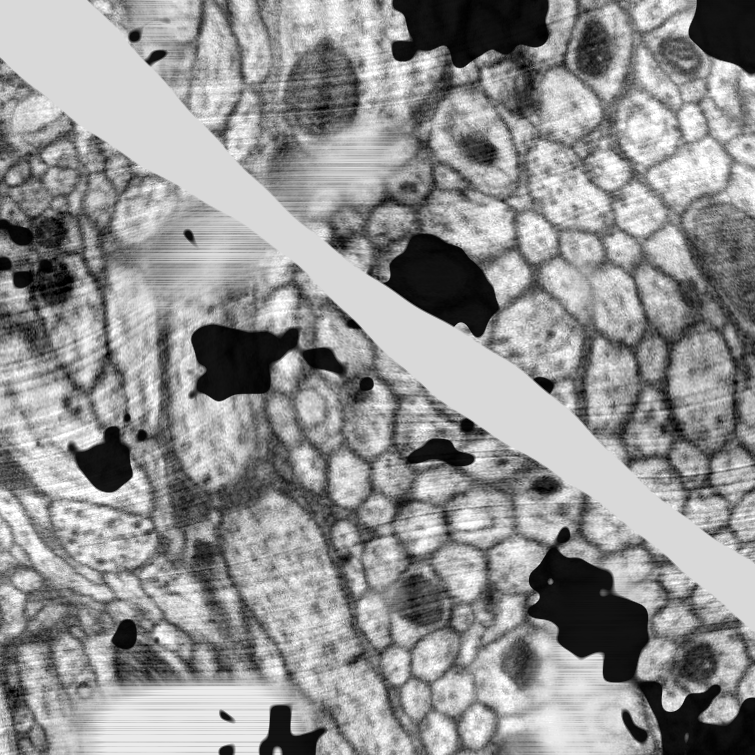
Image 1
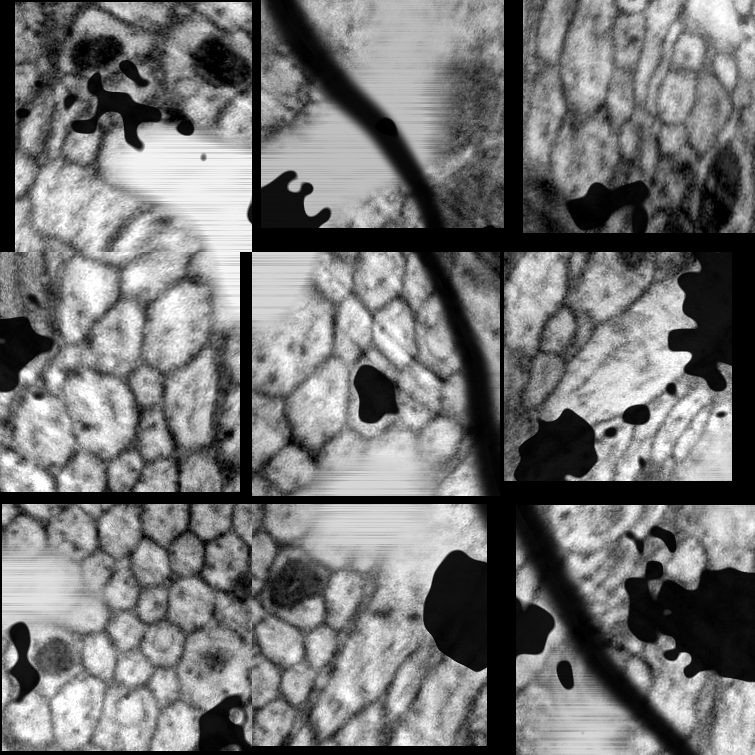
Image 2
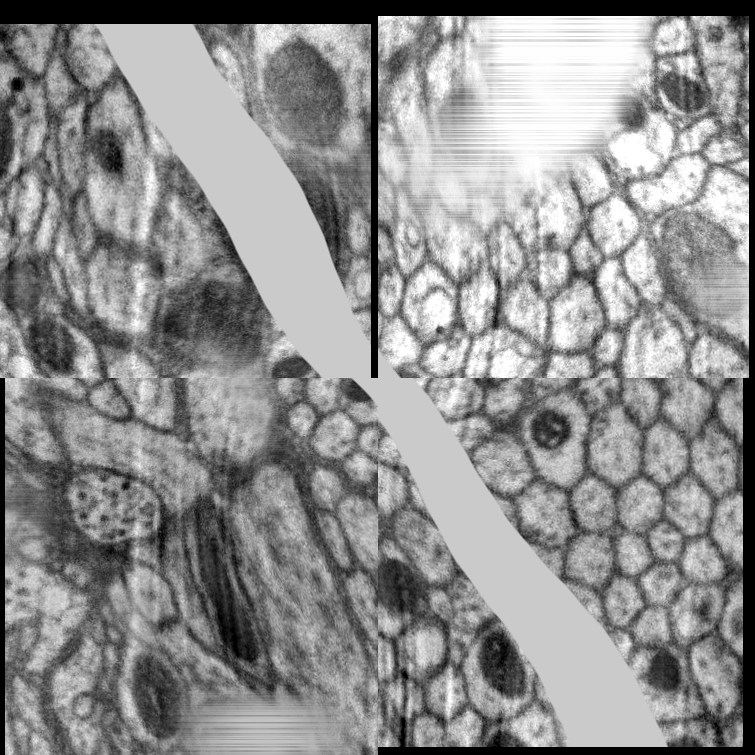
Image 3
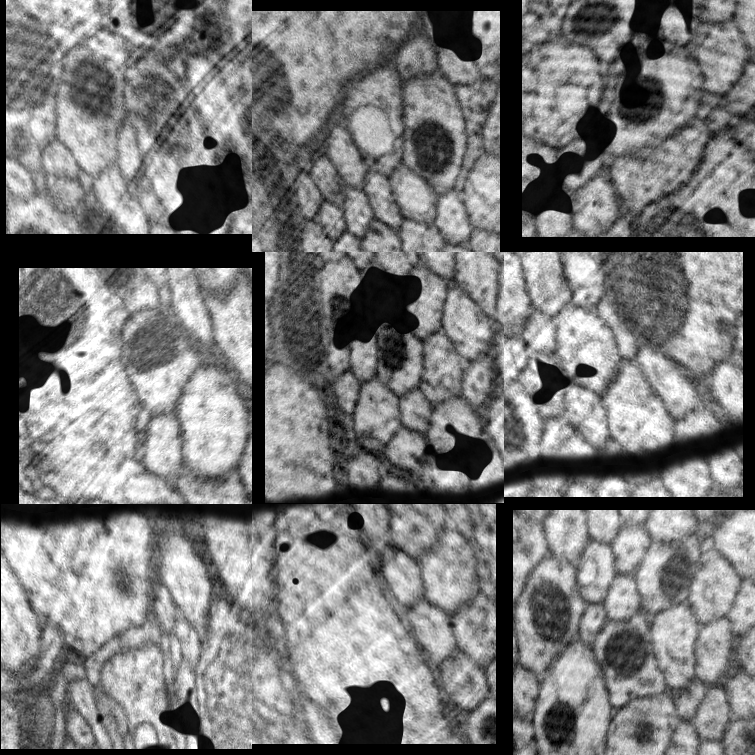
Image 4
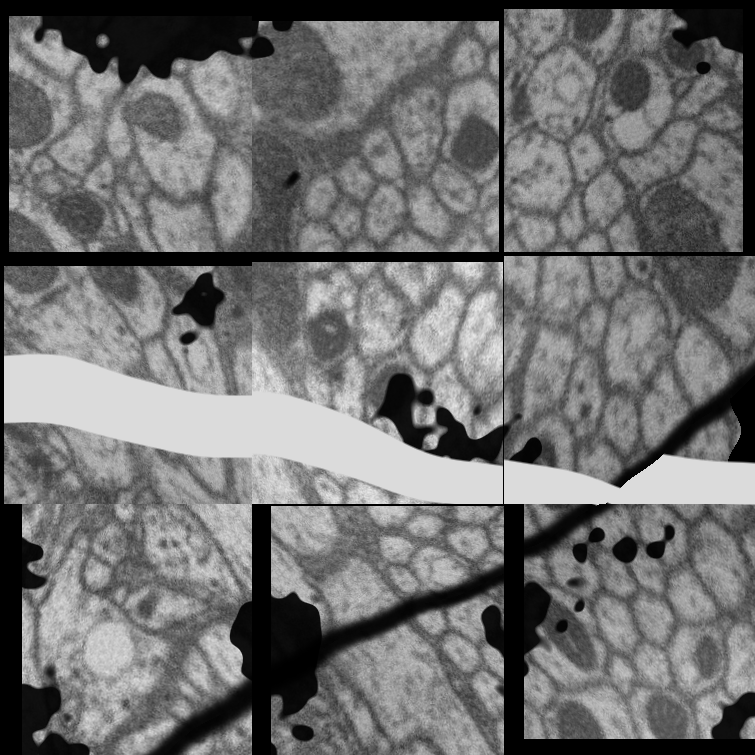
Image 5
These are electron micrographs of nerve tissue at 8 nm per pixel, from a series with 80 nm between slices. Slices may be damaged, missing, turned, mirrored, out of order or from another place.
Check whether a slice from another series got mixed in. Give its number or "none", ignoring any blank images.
none

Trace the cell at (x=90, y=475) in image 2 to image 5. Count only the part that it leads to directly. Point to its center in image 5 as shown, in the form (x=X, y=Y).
(x=665, y=423)

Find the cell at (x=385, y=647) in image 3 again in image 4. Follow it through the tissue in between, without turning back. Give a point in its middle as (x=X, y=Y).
(x=401, y=574)

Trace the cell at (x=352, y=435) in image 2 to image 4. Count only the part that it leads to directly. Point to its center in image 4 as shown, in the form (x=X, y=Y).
(x=414, y=409)

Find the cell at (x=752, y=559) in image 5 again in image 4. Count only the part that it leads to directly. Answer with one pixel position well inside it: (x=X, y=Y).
(x=725, y=465)

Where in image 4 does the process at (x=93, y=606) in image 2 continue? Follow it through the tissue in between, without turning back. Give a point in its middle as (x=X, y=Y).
(x=669, y=519)

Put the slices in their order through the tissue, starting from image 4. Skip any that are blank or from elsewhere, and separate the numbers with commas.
4, 5, 3, 1, 2

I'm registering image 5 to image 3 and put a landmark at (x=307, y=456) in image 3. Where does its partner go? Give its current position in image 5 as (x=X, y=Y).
(x=376, y=534)

